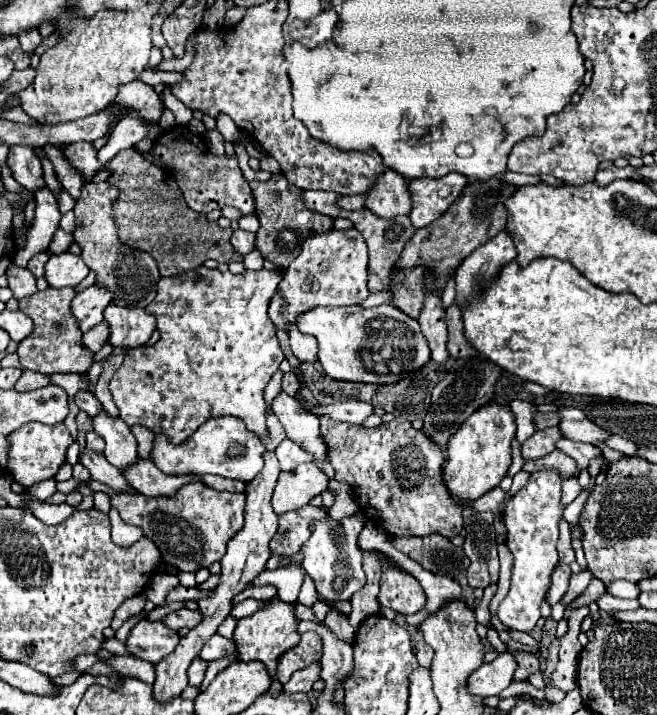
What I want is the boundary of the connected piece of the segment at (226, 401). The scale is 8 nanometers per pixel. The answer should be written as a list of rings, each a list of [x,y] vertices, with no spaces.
[[[200,266],[178,276],[160,278],[156,298],[148,306],[148,312],[156,316],[160,340],[154,346],[130,350],[110,382],[110,392],[120,410],[120,418],[128,426],[140,424],[152,432],[162,432],[174,444],[184,442],[200,424],[218,416],[236,416],[244,420],[246,428],[260,438],[266,438],[270,408],[264,400],[264,388],[284,360],[284,352],[276,338],[276,326],[268,316],[268,304],[280,282],[282,272],[266,268],[232,274]]]

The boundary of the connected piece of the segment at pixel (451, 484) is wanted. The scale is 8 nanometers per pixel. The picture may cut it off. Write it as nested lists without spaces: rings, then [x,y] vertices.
[[[484,404],[472,412],[460,430],[448,442],[448,456],[444,466],[444,484],[458,500],[476,500],[490,488],[498,486],[512,462],[512,440],[516,436],[514,414],[508,404]]]

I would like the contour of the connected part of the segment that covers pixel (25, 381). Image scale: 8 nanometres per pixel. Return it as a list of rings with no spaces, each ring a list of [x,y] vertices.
[[[22,372],[20,380],[16,382],[14,390],[18,392],[28,392],[28,390],[34,390],[34,388],[42,388],[42,386],[48,386],[50,380],[48,376],[42,376],[38,372]]]

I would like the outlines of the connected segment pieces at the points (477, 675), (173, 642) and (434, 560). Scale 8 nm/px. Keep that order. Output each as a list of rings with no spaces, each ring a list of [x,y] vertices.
[[[502,652],[494,662],[482,664],[470,676],[470,692],[478,696],[496,696],[510,686],[518,664],[510,652]]]
[[[144,618],[130,630],[126,646],[136,658],[158,664],[164,656],[174,652],[178,642],[180,642],[178,632],[170,630],[162,620],[152,622]]]
[[[430,534],[422,538],[388,536],[388,540],[396,550],[408,554],[414,562],[418,562],[422,568],[426,568],[432,574],[456,578],[460,572],[464,572],[470,566],[470,560],[464,554],[464,550],[438,534]]]

